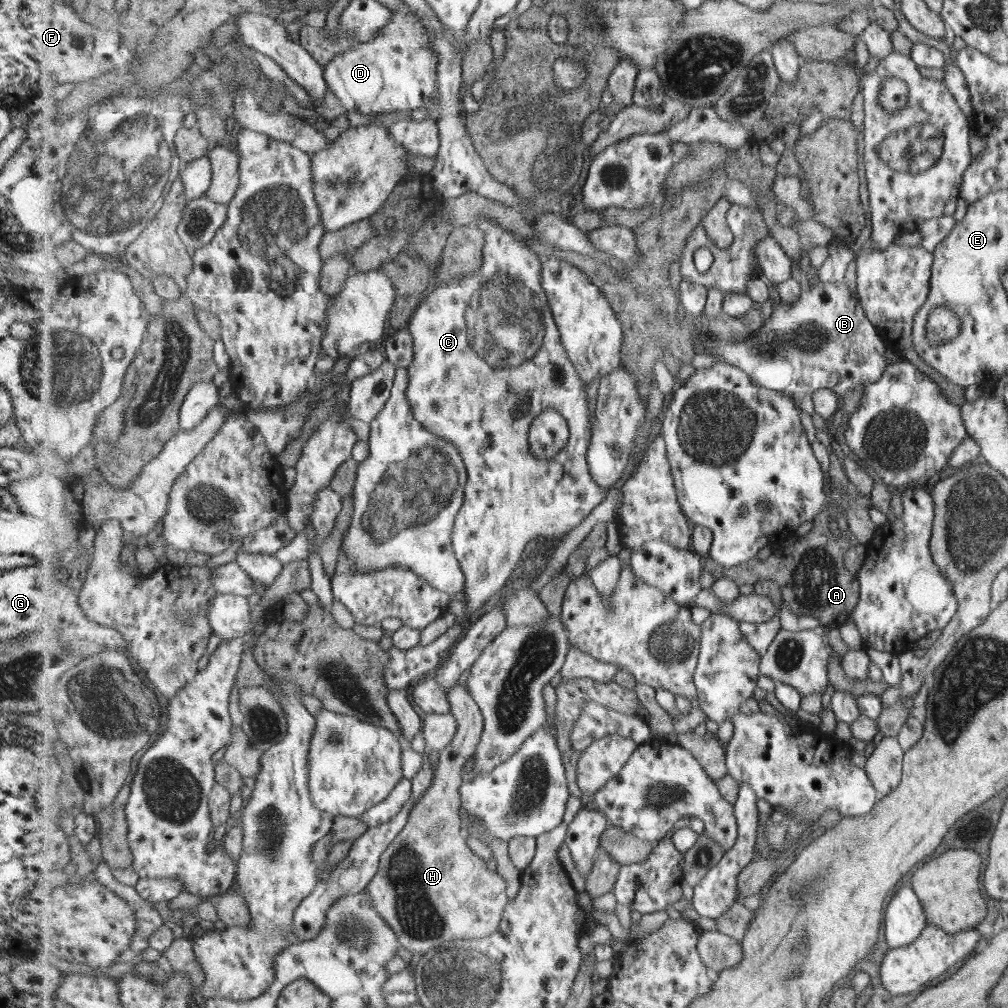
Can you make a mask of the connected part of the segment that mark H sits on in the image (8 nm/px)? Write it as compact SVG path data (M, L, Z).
M455 684L448 692L451 711L457 718L458 730L447 749L439 752L438 768L432 785L420 801L414 806L408 823L381 857L379 871L368 884L364 894L373 900L381 916L387 924L397 932L397 940L413 954L427 954L437 946L453 942L469 942L473 939L485 939L493 935L501 926L505 909L510 901L508 895L509 882L505 881L497 872L487 870L487 864L467 846L464 821L460 811L462 798L460 788L463 786L463 768L475 754L481 734L483 734L483 714L479 710L477 701L469 692L467 684Z

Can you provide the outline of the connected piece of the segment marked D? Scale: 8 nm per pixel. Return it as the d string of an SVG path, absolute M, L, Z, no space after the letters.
M408 10L393 11L393 20L381 29L377 38L359 43L357 47L345 51L324 66L324 77L335 96L341 101L346 111L356 111L362 115L381 117L399 110L427 109L437 98L438 54L433 50L431 33L421 23L419 15Z

